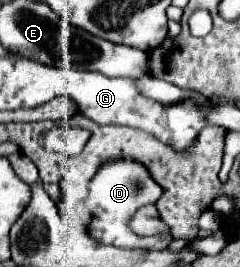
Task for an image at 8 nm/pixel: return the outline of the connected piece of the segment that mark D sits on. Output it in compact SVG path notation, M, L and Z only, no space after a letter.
M117 160L111 164L105 164L99 168L99 172L93 176L89 184L89 198L85 202L87 208L91 208L91 220L89 220L89 234L99 240L101 244L111 244L117 248L147 248L147 250L165 250L171 242L171 236L153 236L153 238L141 238L129 232L127 220L135 214L137 208L145 204L155 204L161 196L159 184L151 180L149 172L135 164L133 160Z

